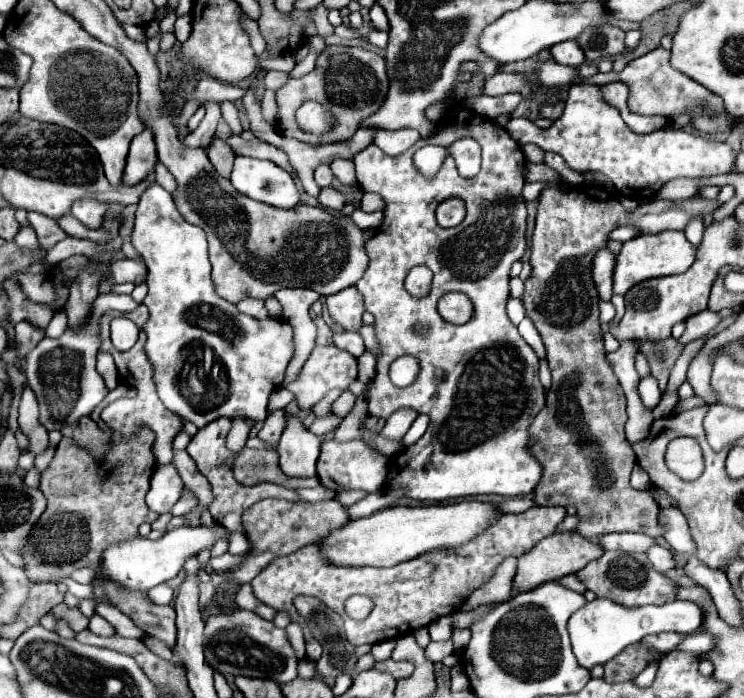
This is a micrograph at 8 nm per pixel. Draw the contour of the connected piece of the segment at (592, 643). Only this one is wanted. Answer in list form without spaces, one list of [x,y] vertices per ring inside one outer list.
[[[594,599],[588,601],[582,609],[578,609],[568,621],[568,633],[574,647],[574,655],[578,663],[586,669],[594,665],[604,665],[612,657],[616,657],[624,647],[638,643],[646,635],[674,631],[674,633],[694,633],[704,619],[704,611],[694,601],[672,601],[666,605],[646,605],[646,607],[622,607],[612,603],[610,599]]]

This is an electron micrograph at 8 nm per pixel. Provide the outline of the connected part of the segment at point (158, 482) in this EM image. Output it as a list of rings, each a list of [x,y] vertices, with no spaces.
[[[158,465],[152,475],[146,503],[158,515],[170,513],[172,507],[176,505],[176,501],[182,497],[182,491],[184,491],[184,483],[182,483],[176,467],[174,465]]]

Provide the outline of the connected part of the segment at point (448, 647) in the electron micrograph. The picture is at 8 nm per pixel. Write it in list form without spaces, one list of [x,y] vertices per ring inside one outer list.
[[[448,639],[448,641],[438,641],[438,643],[430,643],[430,645],[426,647],[426,653],[428,653],[430,661],[434,661],[434,663],[442,661],[442,659],[444,659],[446,655],[450,655],[452,651],[454,651],[452,639]]]

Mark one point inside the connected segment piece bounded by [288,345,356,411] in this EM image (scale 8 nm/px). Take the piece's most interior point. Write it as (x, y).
(328, 368)

